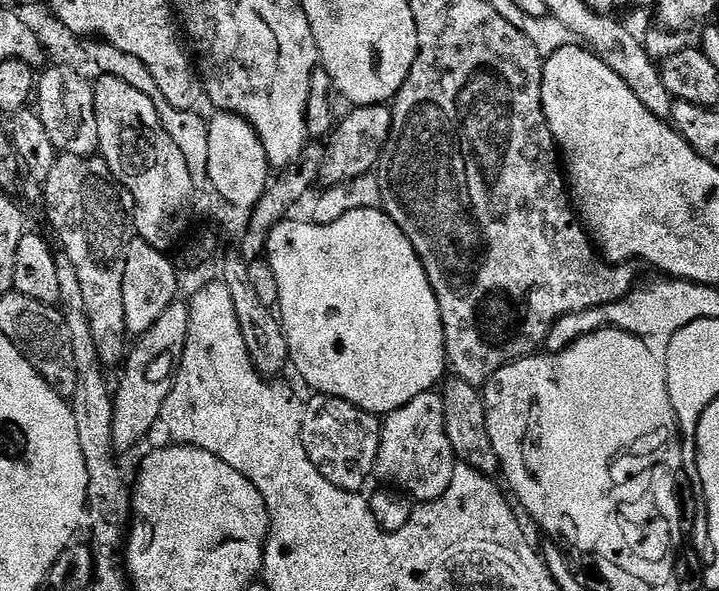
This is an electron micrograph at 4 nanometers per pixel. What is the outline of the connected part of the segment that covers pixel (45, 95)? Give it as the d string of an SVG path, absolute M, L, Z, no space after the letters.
M64 64L47 68L39 73L36 82L34 108L40 114L42 126L46 126L46 134L50 134L50 142L54 142L57 153L66 156L97 155L100 151L100 138L98 114L94 110L93 81L88 81L82 73Z

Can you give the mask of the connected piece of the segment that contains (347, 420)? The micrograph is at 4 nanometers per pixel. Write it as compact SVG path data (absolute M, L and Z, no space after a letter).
M314 394L305 403L302 434L307 457L331 485L347 492L360 492L375 473L381 421L372 412L333 396Z

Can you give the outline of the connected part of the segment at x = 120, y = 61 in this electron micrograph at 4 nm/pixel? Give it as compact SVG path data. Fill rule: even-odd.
M99 38L93 39L89 44L92 45L88 48L88 60L97 68L97 73L122 78L122 82L134 86L134 90L142 90L142 94L146 94L146 98L150 98L150 102L154 102L154 110L158 110L158 118L162 122L166 134L170 134L170 138L174 138L174 146L178 146L182 158L186 158L186 166L190 166L193 189L207 189L209 187L208 163L210 162L208 120L200 117L199 111L178 110L178 106L170 106L170 102L164 97L162 90L158 90L158 82L154 82L150 70L146 70L146 66L142 66L142 62L138 62L138 58L134 58L134 54L126 54L126 50L118 50L118 46L105 44Z

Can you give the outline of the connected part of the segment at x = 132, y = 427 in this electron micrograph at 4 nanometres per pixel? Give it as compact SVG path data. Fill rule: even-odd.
M177 302L162 313L162 318L158 318L146 334L139 336L133 348L131 345L122 364L124 373L120 376L120 385L114 388L114 446L117 453L130 451L139 440L147 438L148 431L155 424L157 427L172 383L176 380L176 372L180 369L189 330L188 304Z

